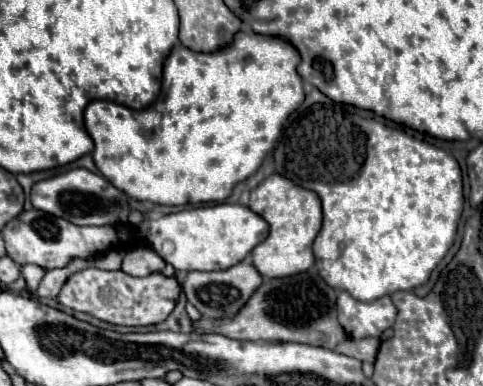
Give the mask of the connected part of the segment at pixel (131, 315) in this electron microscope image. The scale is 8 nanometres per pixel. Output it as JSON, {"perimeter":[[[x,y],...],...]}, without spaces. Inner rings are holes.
{"perimeter":[[[88,267],[72,273],[56,299],[64,307],[88,313],[114,325],[142,327],[164,321],[172,313],[178,295],[180,285],[176,283],[176,279],[164,277],[162,273],[152,273],[148,277],[130,277],[124,271],[102,271],[96,267]]]}

